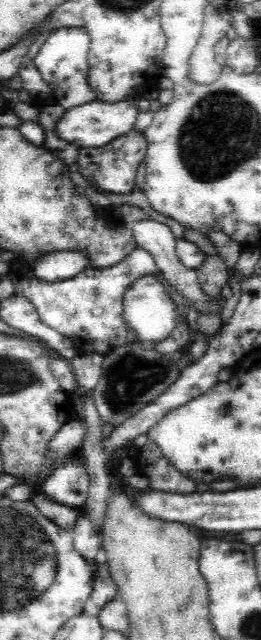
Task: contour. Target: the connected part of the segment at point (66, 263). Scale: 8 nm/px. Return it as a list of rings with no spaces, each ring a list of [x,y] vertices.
[[[52,251],[34,261],[34,275],[42,281],[62,281],[88,267],[88,259],[79,251]]]

